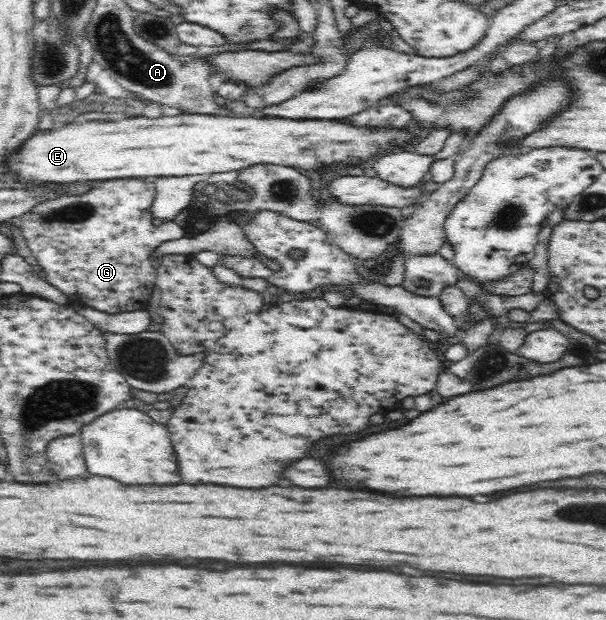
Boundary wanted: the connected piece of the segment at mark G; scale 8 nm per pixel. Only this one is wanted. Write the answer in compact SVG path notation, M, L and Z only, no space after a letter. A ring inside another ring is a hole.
M130 179L100 181L86 194L60 194L52 200L33 206L30 212L20 217L22 236L28 250L42 266L46 274L45 279L65 295L82 298L82 304L91 306L96 315L146 309L148 297L155 288L151 250L159 242L176 240L187 235L185 229L175 221L166 221L161 225L153 224L154 218L147 210L152 199L152 184L141 184Z

